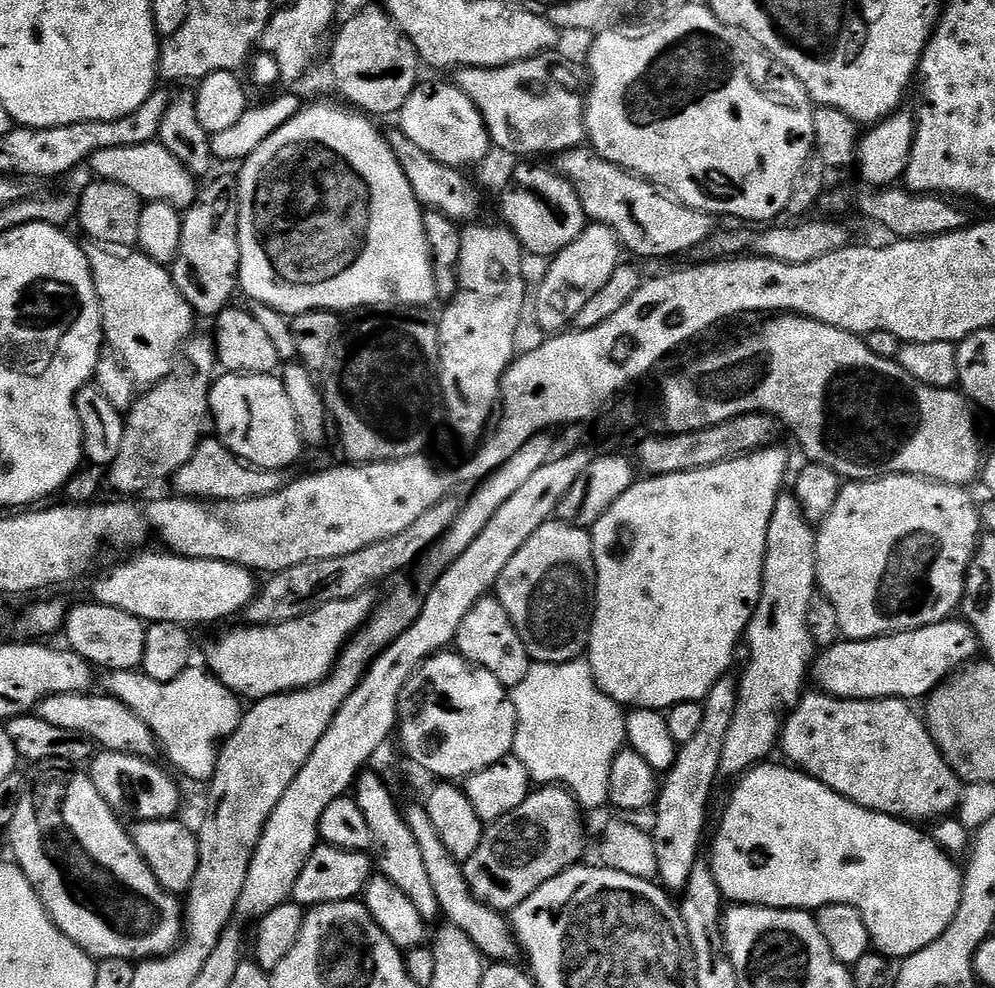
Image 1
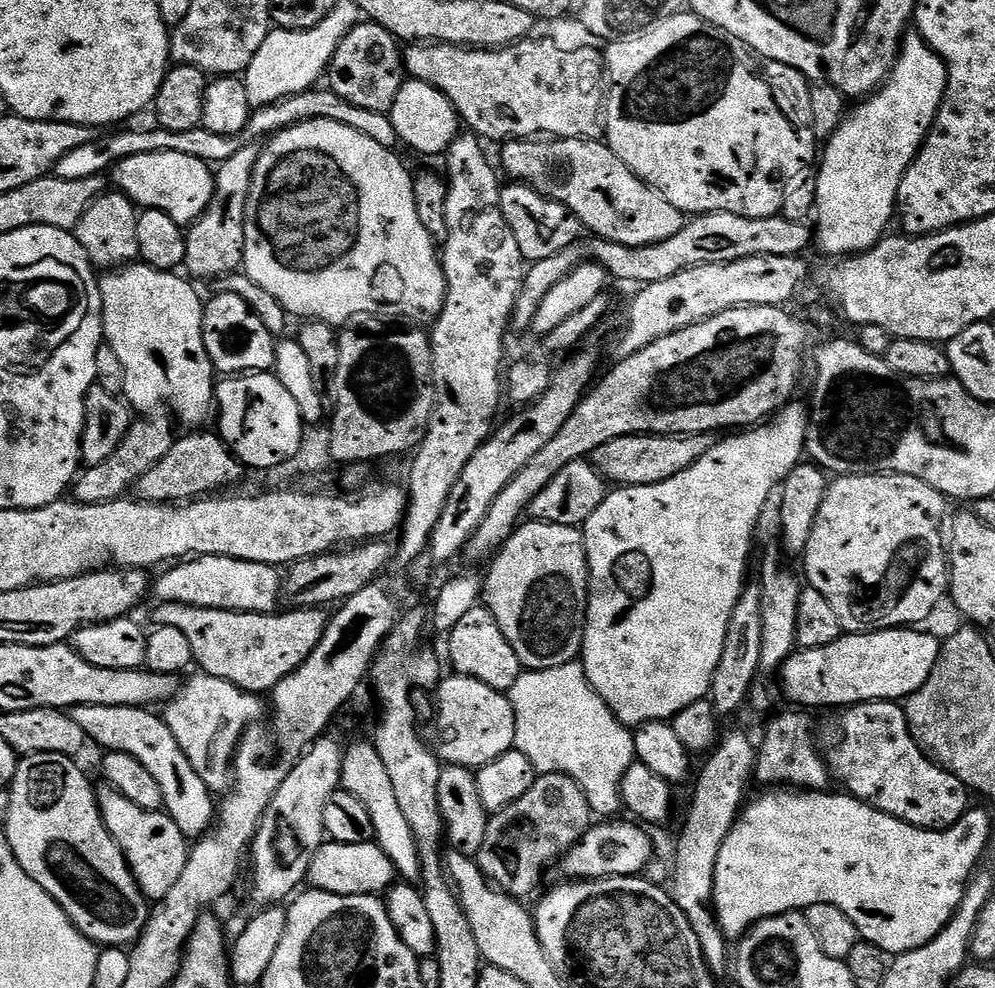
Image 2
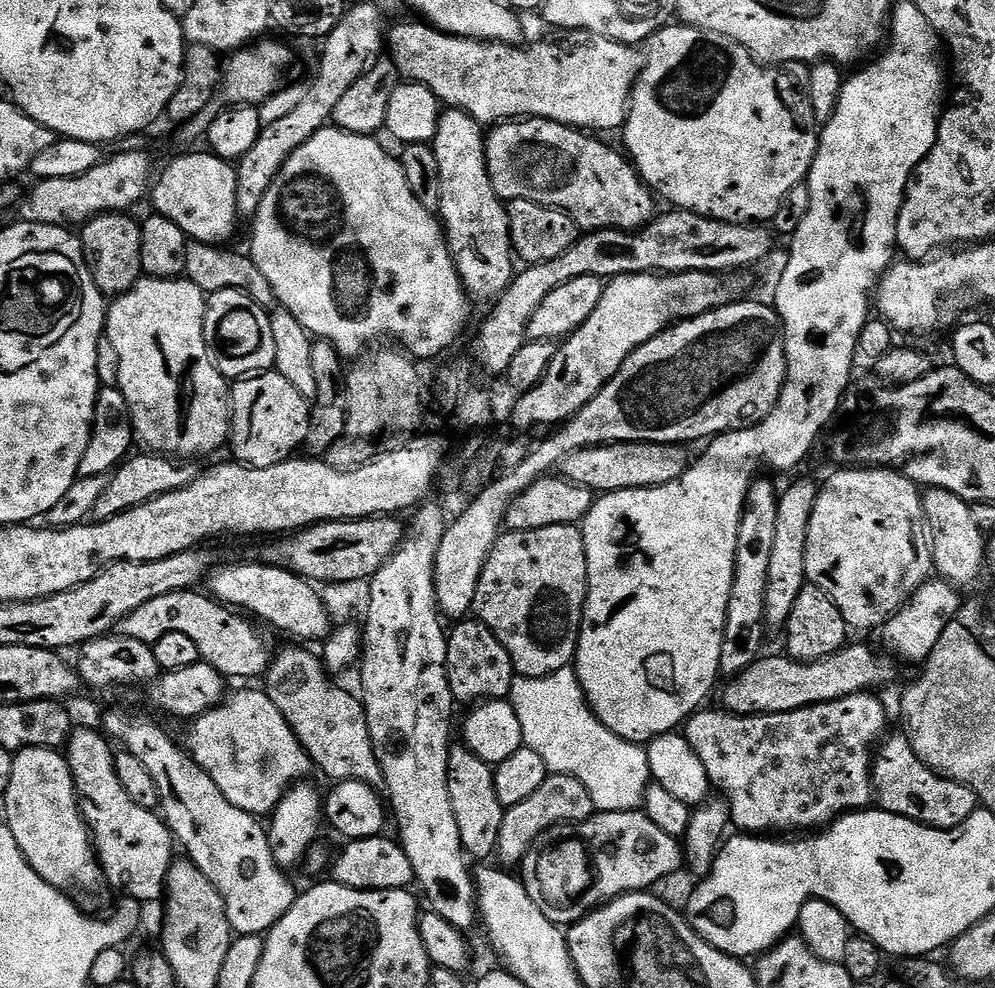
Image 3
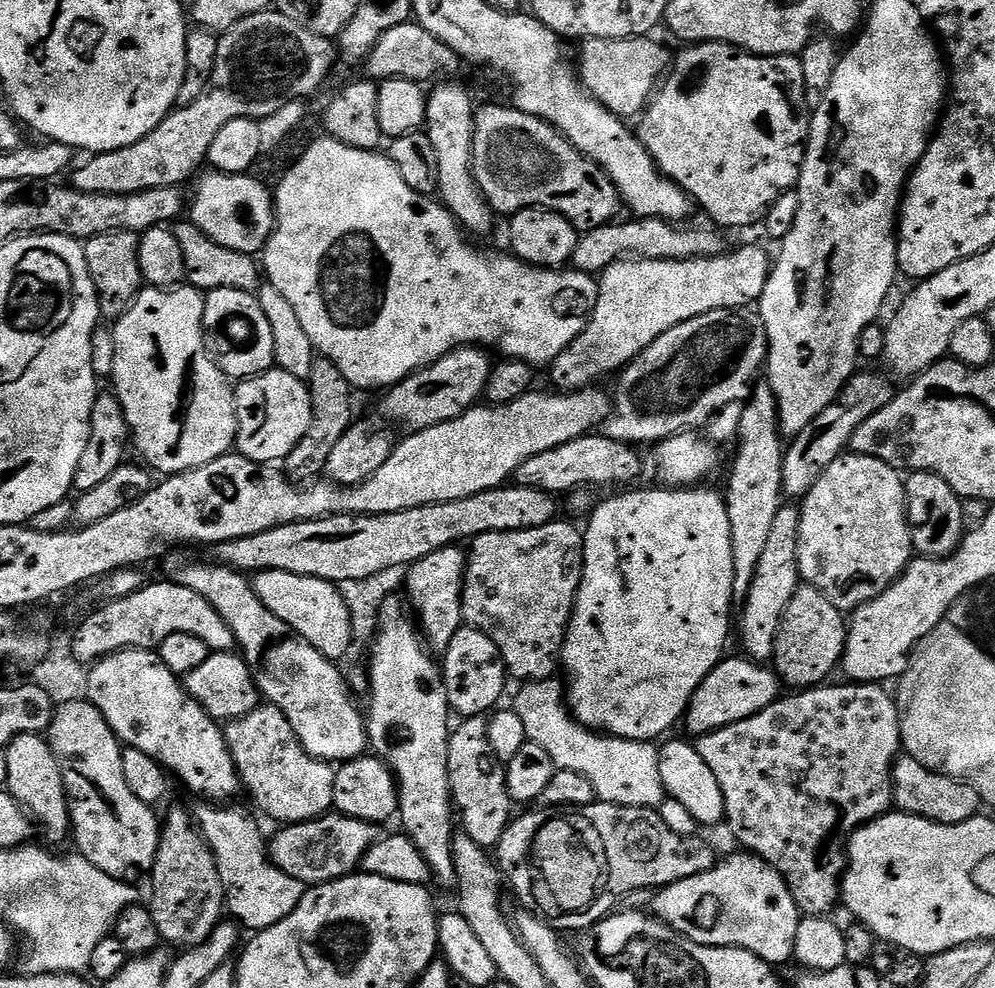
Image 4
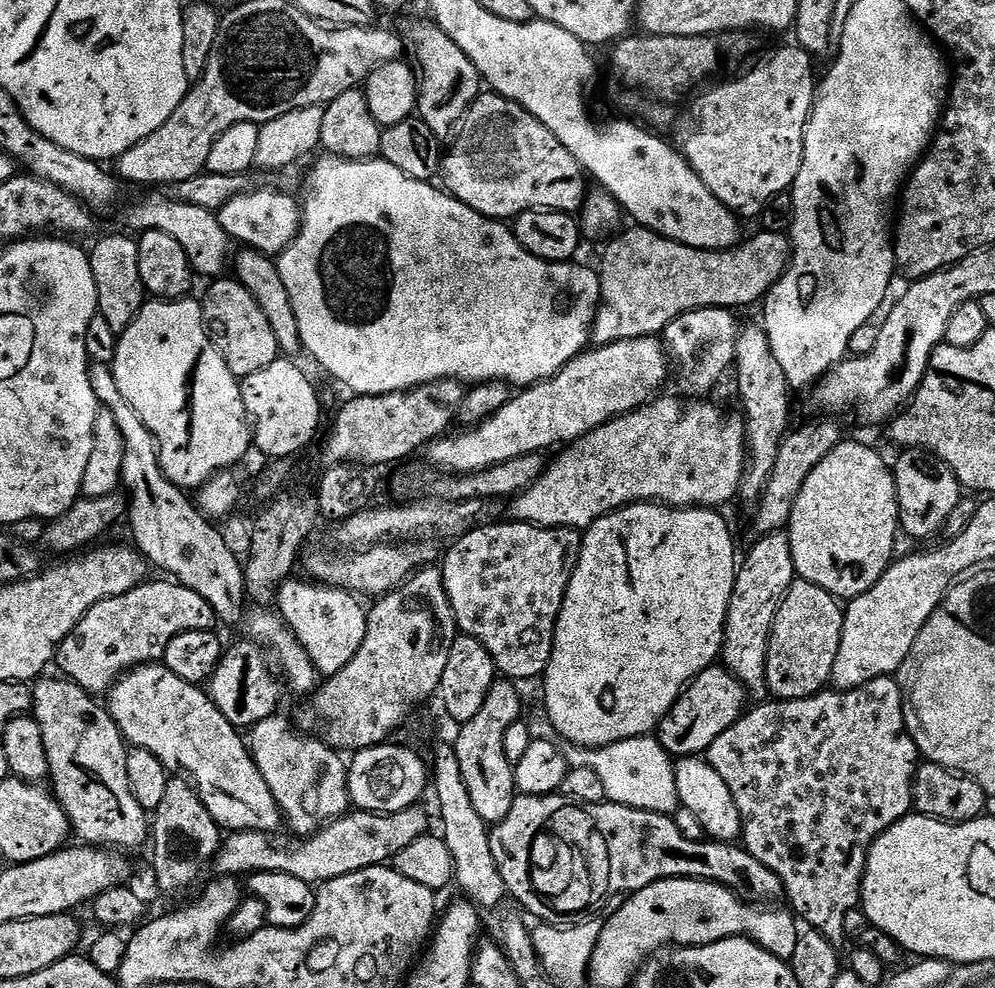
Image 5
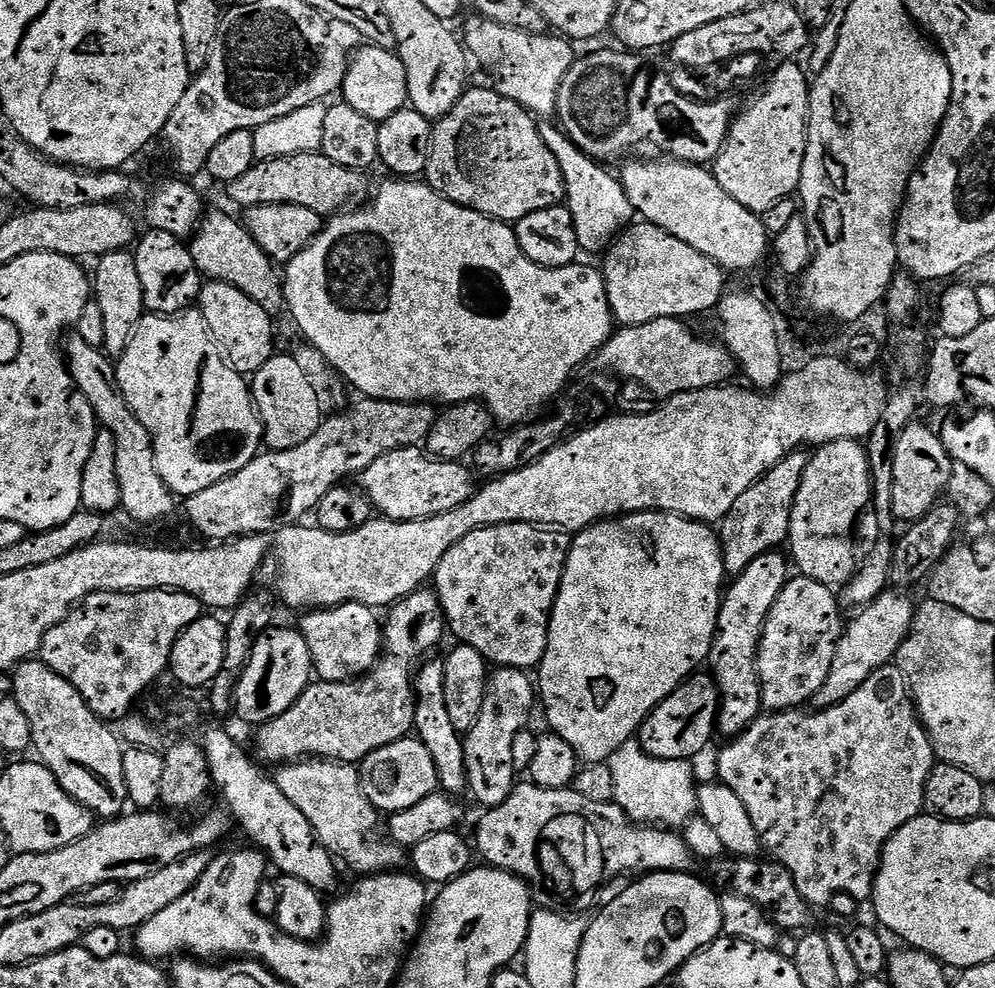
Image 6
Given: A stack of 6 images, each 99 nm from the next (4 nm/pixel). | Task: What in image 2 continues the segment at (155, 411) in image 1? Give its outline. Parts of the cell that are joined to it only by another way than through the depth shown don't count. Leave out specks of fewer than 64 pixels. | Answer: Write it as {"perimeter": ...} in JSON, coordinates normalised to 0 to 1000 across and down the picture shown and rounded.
{"perimeter":[[[153,423],[134,424],[124,447],[107,464],[107,468],[85,473],[79,479],[74,490],[74,505],[77,510],[106,510],[112,506],[122,505],[136,495],[138,488],[151,476],[151,472],[159,472],[167,460],[171,460],[171,451],[175,444],[172,424],[149,425]]]}

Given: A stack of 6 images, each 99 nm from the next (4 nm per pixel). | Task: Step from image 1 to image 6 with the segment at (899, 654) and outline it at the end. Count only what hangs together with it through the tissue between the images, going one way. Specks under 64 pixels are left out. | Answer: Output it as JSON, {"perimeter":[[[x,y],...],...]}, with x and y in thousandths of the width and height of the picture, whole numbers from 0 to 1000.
{"perimeter":[[[696,682],[677,702],[670,704],[647,728],[641,742],[641,752],[659,769],[698,770],[698,765],[716,749],[721,740],[720,724],[724,721],[724,700],[715,683]]]}

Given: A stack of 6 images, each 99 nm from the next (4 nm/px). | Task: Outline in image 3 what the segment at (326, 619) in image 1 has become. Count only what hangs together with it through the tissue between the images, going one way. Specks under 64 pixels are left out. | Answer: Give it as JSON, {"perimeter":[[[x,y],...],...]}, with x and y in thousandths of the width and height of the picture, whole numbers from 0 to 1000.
{"perimeter":[[[190,597],[163,601],[163,605],[147,609],[147,613],[139,613],[139,617],[123,626],[119,633],[120,643],[139,646],[139,650],[154,653],[166,642],[188,642],[195,646],[195,654],[199,654],[202,669],[215,674],[215,678],[219,678],[222,684],[264,685],[269,679],[271,659],[264,642],[256,636],[258,633],[248,622],[202,599]]]}

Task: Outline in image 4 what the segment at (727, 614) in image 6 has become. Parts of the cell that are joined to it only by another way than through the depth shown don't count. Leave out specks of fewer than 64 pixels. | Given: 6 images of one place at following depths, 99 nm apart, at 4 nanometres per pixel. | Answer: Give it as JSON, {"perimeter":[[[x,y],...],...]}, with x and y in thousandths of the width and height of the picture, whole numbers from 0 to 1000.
{"perimeter":[[[792,508],[782,516],[782,521],[778,523],[778,529],[774,535],[768,560],[766,560],[766,565],[762,568],[762,577],[758,579],[758,589],[754,595],[754,601],[751,606],[746,609],[748,621],[745,628],[743,624],[742,636],[744,632],[744,648],[748,651],[748,657],[746,657],[746,660],[751,667],[761,670],[772,670],[779,665],[780,643],[784,637],[784,624],[788,622],[788,618],[794,609],[794,605],[798,605],[801,595],[805,594],[806,591],[804,574],[802,573],[803,548],[804,515],[799,509]]]}

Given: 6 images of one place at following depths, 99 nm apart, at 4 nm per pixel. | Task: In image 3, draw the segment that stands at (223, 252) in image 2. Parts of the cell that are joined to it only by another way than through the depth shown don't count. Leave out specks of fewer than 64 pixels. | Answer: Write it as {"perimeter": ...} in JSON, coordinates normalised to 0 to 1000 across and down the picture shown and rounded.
{"perimeter":[[[358,4],[355,8],[353,5],[340,22],[340,26],[336,26],[336,30],[332,30],[332,34],[325,37],[325,45],[318,82],[306,89],[304,103],[299,103],[298,109],[292,115],[287,115],[287,119],[264,127],[259,136],[259,144],[255,144],[255,148],[251,148],[251,152],[247,152],[245,159],[236,167],[239,180],[239,213],[242,217],[256,217],[271,184],[281,175],[291,156],[295,156],[299,148],[312,144],[316,136],[331,129],[344,95],[348,95],[348,91],[363,74],[370,71],[379,60],[377,57],[381,55],[382,49],[384,53],[388,45],[385,10],[378,4]]]}

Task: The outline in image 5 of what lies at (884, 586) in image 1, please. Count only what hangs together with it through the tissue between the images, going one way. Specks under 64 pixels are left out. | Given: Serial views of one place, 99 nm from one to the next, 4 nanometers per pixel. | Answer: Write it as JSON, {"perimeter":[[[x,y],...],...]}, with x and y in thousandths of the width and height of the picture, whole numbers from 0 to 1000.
{"perimeter":[[[849,443],[844,446],[818,476],[806,492],[798,508],[798,516],[790,535],[794,545],[794,561],[798,565],[800,582],[805,587],[826,593],[845,609],[851,609],[870,601],[886,581],[896,572],[901,559],[901,541],[906,541],[905,513],[901,503],[901,483],[891,470],[872,449]]]}

